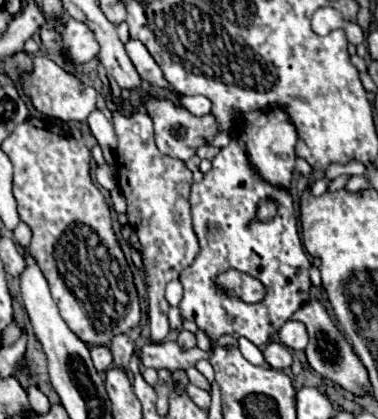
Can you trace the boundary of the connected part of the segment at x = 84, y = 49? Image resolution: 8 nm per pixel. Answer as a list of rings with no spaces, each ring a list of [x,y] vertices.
[[[64,16],[64,20],[58,24],[44,24],[40,28],[40,36],[50,52],[62,54],[68,50],[74,64],[86,64],[100,52],[92,30],[84,22],[78,22],[70,16]]]

